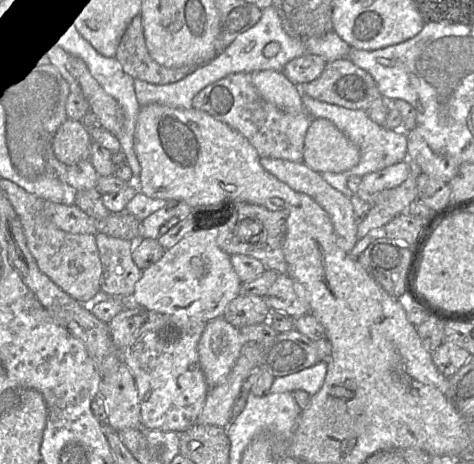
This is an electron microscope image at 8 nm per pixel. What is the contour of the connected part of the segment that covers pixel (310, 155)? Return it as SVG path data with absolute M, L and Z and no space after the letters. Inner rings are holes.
M312 119L304 141L303 164L318 173L342 173L359 161L359 148L331 121Z

